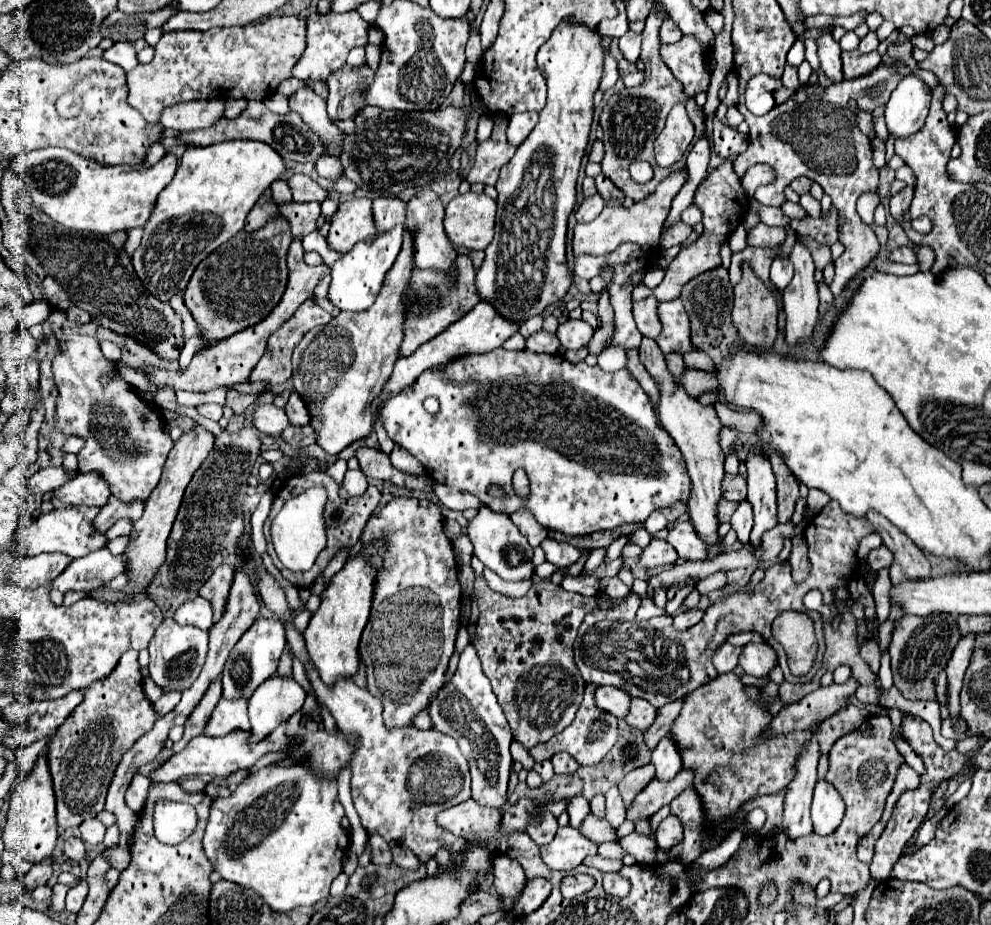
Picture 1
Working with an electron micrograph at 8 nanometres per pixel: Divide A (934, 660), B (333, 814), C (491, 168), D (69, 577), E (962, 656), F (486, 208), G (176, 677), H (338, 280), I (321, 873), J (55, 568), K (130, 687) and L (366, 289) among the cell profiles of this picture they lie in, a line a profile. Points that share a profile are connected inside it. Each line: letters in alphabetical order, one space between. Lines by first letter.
A
B I
C
D
E
F
G
H L
J
K

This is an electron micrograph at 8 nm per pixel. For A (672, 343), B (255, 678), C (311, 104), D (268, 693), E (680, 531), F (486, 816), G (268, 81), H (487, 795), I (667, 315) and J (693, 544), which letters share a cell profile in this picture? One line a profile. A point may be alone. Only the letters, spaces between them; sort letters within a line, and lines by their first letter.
A I
B
C
D
E J
F
G
H

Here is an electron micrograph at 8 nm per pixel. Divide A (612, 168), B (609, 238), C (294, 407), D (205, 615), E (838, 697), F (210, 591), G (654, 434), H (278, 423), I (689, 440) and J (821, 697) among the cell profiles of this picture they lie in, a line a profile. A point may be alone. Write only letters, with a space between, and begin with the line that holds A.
A
B
C
D
E J
F
G
H
I

